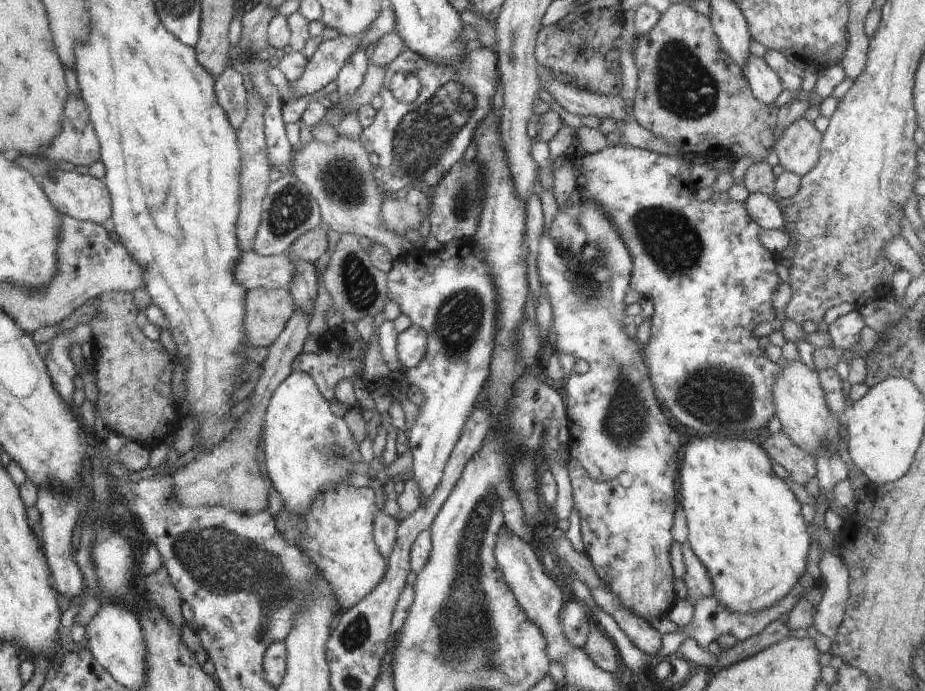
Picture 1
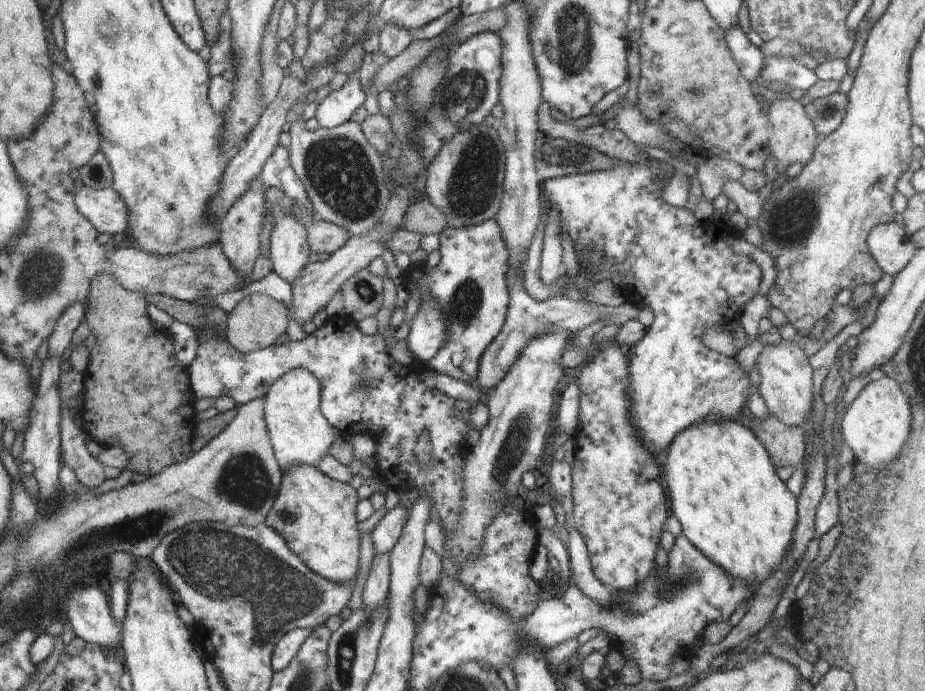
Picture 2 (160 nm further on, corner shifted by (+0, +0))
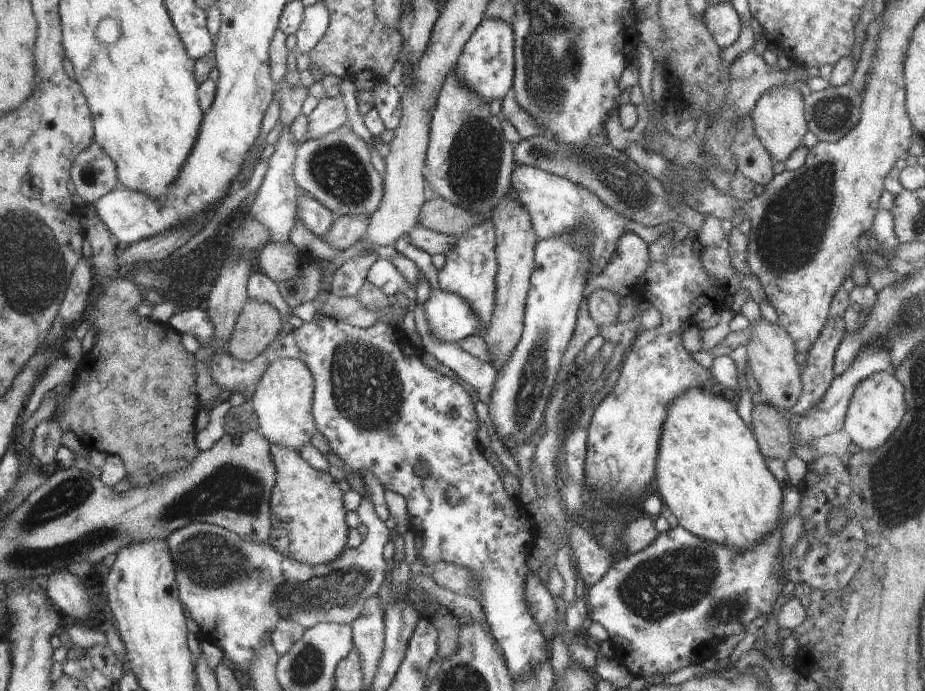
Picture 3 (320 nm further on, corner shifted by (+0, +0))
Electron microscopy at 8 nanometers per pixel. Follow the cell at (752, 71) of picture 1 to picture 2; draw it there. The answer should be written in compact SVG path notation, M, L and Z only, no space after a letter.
M739 24L726 30L725 38L740 72L744 73L748 83L756 87L756 79L762 77L764 54L749 42L747 34L744 34Z

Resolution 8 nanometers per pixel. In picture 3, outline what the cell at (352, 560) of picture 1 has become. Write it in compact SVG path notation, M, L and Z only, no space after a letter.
M271 444L271 456L277 473L270 496L271 532L268 543L288 558L308 566L332 564L348 548L350 529L346 524L344 492L327 472L314 470L290 448Z

